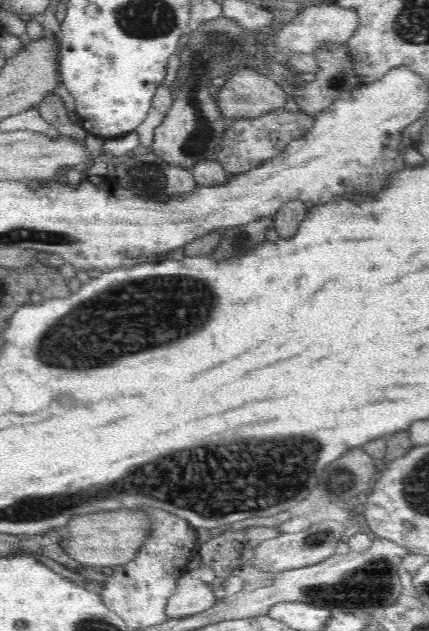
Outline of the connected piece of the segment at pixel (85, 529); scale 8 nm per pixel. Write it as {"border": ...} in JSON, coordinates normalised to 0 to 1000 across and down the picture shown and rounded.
{"border":[[[296,805],[172,818],[152,835],[161,845],[138,859],[147,873],[186,894],[219,903],[240,897],[268,899],[308,887],[352,842],[347,818],[333,808]]]}

